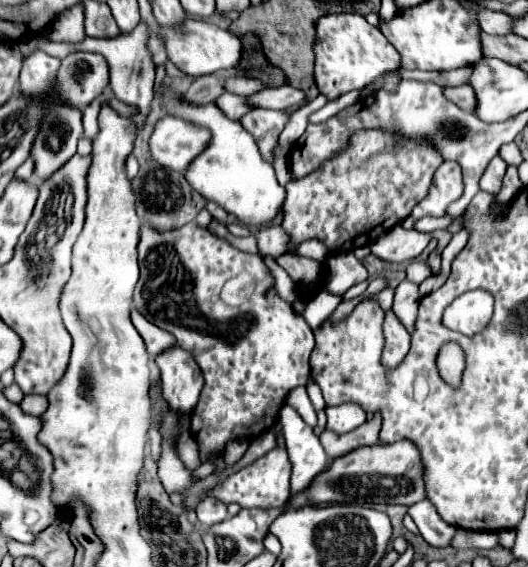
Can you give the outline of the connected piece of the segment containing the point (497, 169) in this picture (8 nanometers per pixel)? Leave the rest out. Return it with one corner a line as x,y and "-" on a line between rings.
495,155
491,159
491,163
487,165
487,169
485,169
485,173
483,173
481,181
479,181
479,187
483,191
487,191
487,193
499,193
501,181
503,181
503,175
505,175
505,169
507,169
505,161
499,155

